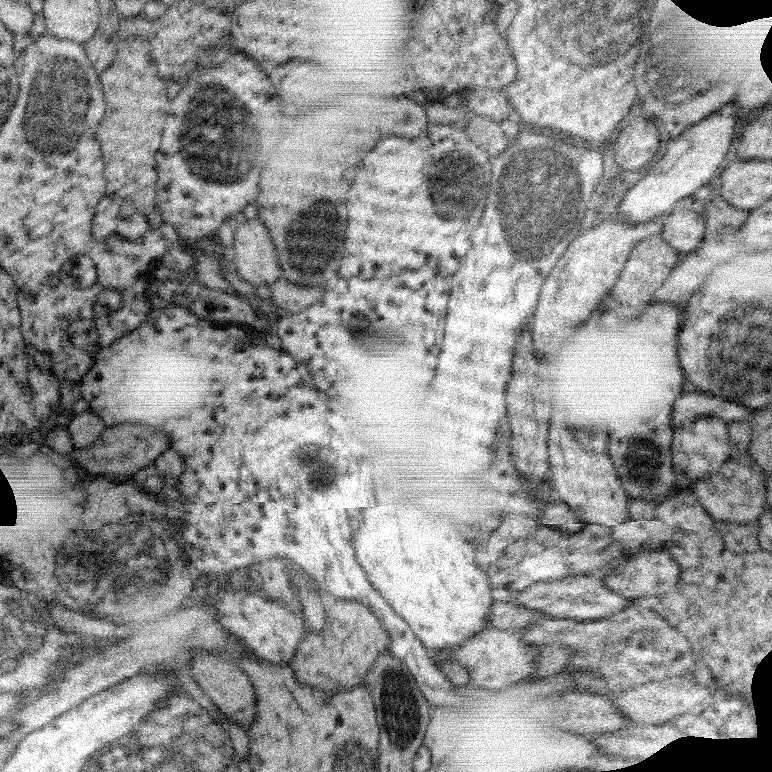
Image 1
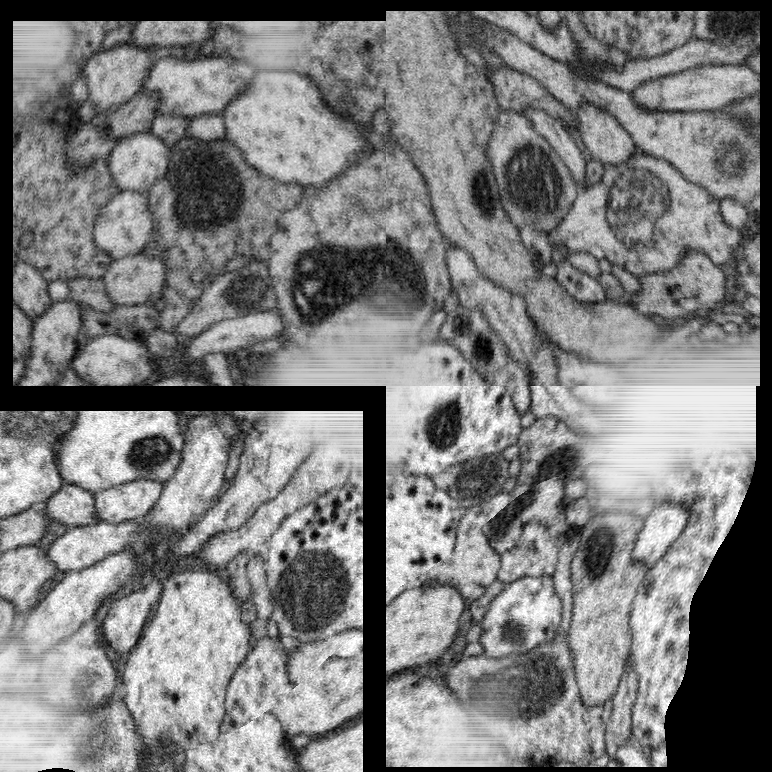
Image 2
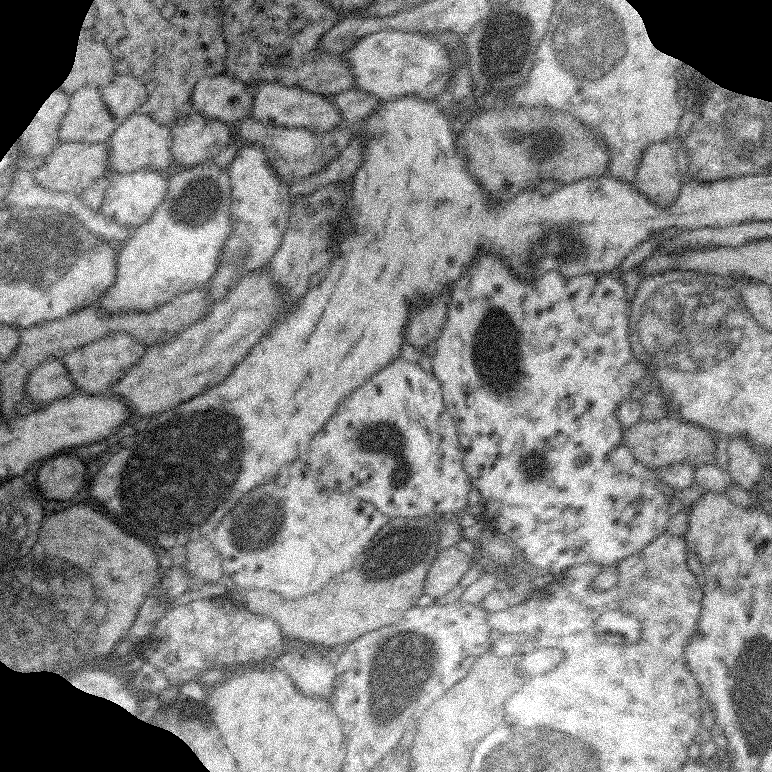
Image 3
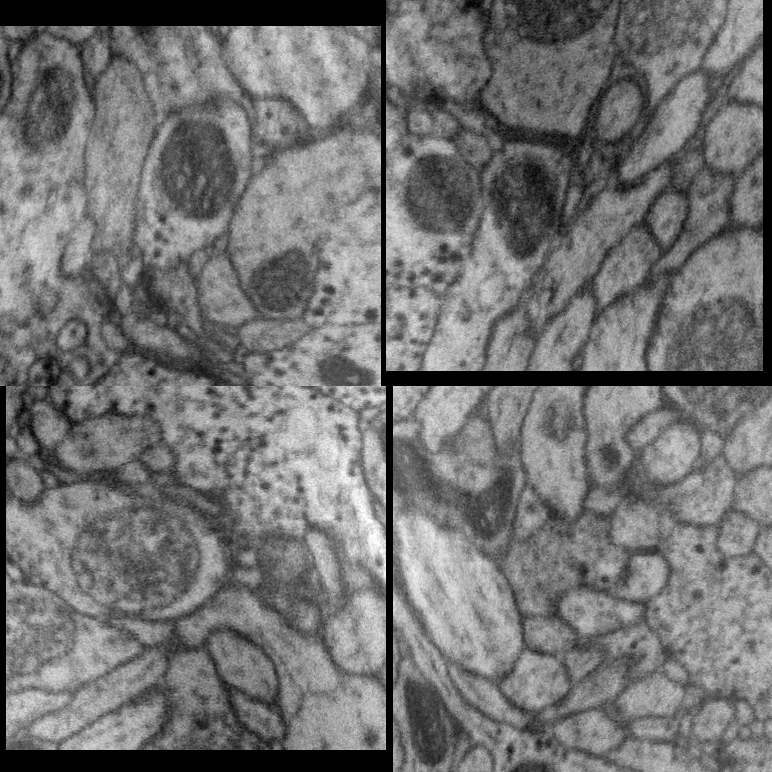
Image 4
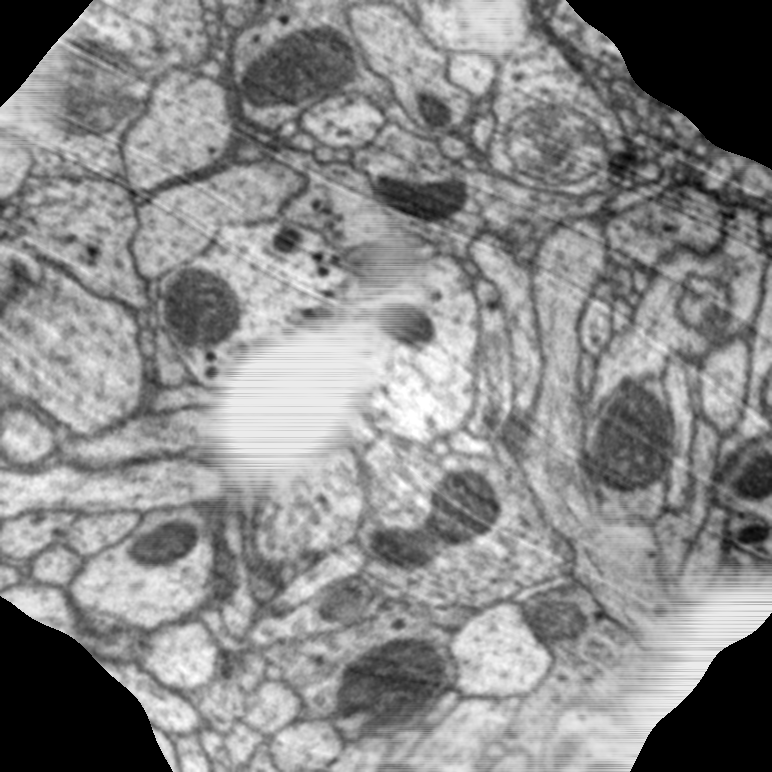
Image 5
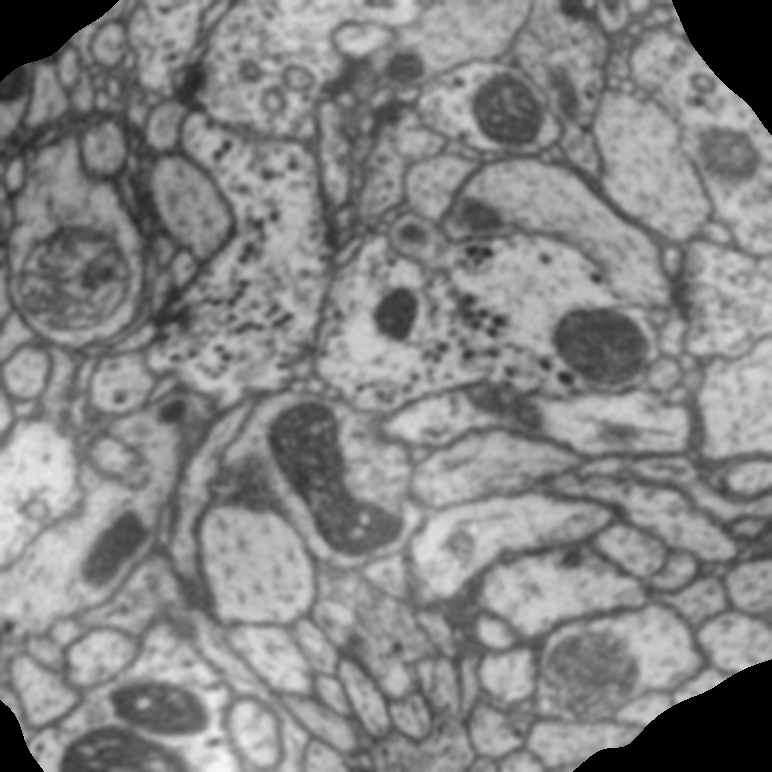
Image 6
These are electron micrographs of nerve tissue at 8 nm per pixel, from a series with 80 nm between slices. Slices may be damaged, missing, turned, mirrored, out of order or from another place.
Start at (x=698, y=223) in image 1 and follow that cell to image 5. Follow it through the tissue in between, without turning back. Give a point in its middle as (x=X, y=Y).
(x=57, y=565)

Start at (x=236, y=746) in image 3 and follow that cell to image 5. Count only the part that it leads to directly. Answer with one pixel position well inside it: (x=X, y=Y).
(x=186, y=131)

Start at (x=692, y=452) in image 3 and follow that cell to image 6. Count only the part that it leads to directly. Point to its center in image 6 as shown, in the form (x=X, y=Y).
(x=188, y=206)

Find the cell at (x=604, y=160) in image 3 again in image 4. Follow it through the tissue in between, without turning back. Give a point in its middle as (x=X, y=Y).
(x=368, y=632)

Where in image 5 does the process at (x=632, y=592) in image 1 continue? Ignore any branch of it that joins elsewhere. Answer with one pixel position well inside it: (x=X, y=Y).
(x=302, y=747)

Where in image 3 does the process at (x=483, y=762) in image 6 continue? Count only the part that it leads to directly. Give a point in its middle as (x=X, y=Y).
(x=124, y=94)

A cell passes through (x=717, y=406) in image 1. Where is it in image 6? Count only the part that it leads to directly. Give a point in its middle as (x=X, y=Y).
(x=492, y=631)

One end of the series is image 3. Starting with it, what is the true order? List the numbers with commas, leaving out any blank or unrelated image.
3, 1, 4, 6, 2, 5

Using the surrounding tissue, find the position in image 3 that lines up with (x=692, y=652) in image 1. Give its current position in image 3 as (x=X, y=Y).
(x=222, y=12)

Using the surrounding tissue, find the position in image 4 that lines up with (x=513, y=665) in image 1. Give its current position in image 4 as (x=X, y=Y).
(x=537, y=687)

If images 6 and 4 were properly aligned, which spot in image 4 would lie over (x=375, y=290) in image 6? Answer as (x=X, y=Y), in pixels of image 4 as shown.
(x=300, y=380)

